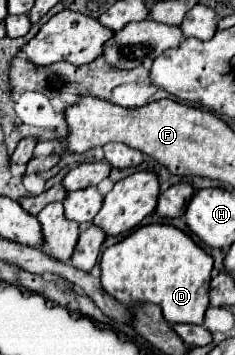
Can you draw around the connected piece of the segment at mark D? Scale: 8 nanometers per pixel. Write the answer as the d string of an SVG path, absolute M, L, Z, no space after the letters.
M147 224L103 252L101 286L127 308L143 302L161 306L169 324L203 324L203 314L209 306L211 270L213 258L185 232L175 226Z

